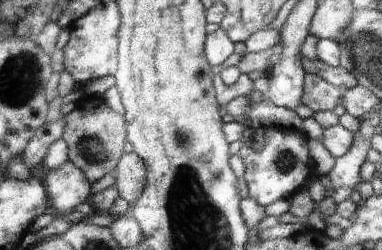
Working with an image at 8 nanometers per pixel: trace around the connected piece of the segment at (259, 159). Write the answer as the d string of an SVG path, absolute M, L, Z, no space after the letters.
M273 128L267 132L267 146L259 152L253 152L253 148L247 148L247 152L241 152L243 160L247 162L247 180L251 186L250 196L259 204L269 207L283 198L293 197L299 188L303 188L309 182L311 176L311 152L307 142L307 135Z

